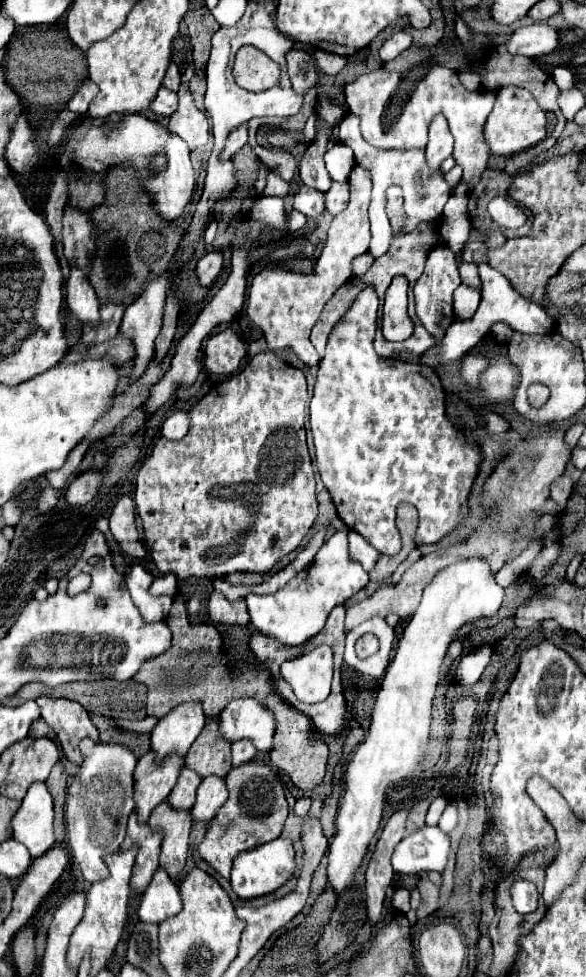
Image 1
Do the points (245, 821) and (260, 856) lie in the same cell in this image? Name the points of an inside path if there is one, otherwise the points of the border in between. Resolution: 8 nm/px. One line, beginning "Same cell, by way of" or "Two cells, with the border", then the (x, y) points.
Two cells, with the border (230, 880), (232, 864), (239, 853), (260, 847), (280, 837)

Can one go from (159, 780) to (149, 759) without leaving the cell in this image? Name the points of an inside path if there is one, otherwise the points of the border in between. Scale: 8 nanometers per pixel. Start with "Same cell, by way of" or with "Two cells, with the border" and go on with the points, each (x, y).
Same cell, by way of (148, 779)

